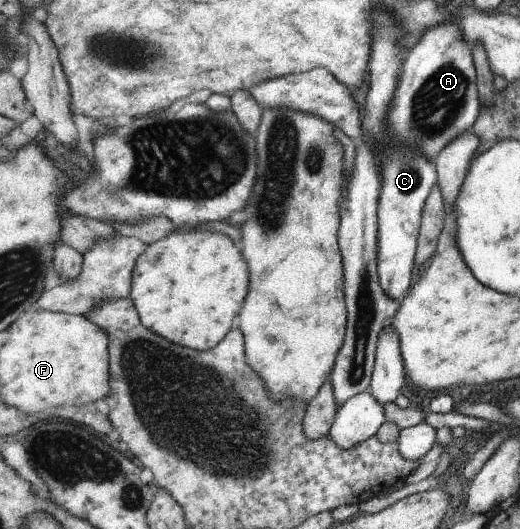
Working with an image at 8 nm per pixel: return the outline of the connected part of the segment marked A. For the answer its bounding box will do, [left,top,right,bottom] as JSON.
[390,22,480,160]

